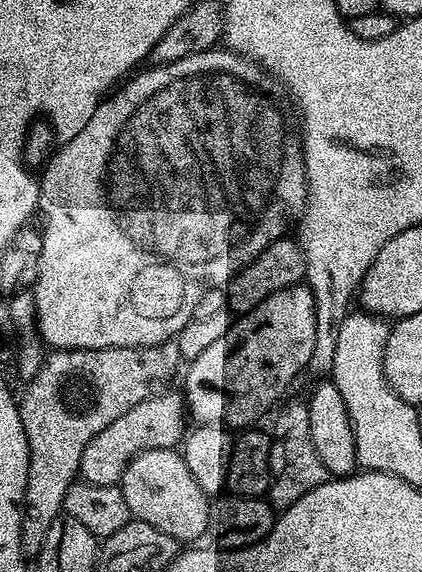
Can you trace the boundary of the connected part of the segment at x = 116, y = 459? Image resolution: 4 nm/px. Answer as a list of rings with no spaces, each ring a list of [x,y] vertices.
[[[164,390],[158,396],[145,398],[145,402],[137,402],[133,410],[125,410],[117,422],[109,422],[109,426],[105,426],[105,430],[101,430],[89,446],[85,446],[79,476],[93,486],[118,485],[129,462],[137,454],[154,448],[175,448],[185,435],[189,416],[185,411],[184,397],[178,391],[171,391]]]

